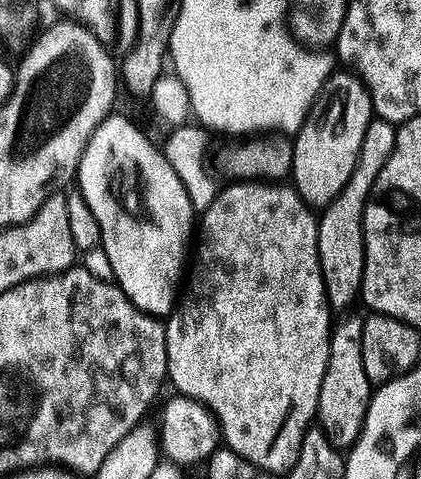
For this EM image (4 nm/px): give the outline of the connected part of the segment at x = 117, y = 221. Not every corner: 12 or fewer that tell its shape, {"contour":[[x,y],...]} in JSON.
{"contour":[[128,117],[88,138],[76,188],[113,283],[174,311],[196,213]]}

